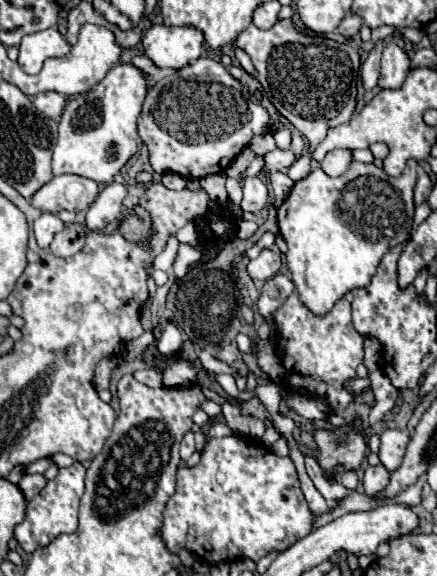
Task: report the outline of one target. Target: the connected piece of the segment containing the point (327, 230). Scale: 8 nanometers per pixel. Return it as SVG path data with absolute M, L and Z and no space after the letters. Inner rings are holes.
M410 159L400 177L390 177L394 189L362 189L362 163L356 161L340 177L328 177L322 169L314 169L308 177L294 183L288 197L278 207L278 225L288 243L286 267L290 279L296 285L300 301L314 315L326 315L348 291L366 287L380 259L392 247L410 239L416 209L412 197L416 169L418 163ZM348 185L352 185L352 189L356 187L360 197L372 197L374 207L354 207L348 197L344 201Z

